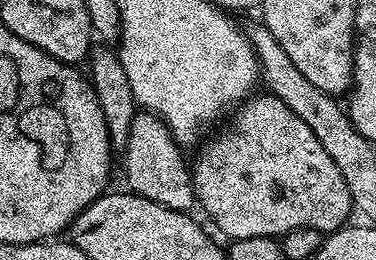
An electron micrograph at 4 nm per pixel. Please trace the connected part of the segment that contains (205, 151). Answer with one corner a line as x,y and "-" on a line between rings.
272,94
259,95
252,95
234,109
231,125
220,134
219,140
208,139
198,149
199,157
193,160
198,207
211,215
212,222
227,235
228,241
262,236
282,238
294,228
312,228
324,234
339,231
350,221
347,219
353,215
353,205
337,163
329,158
313,130
285,102

